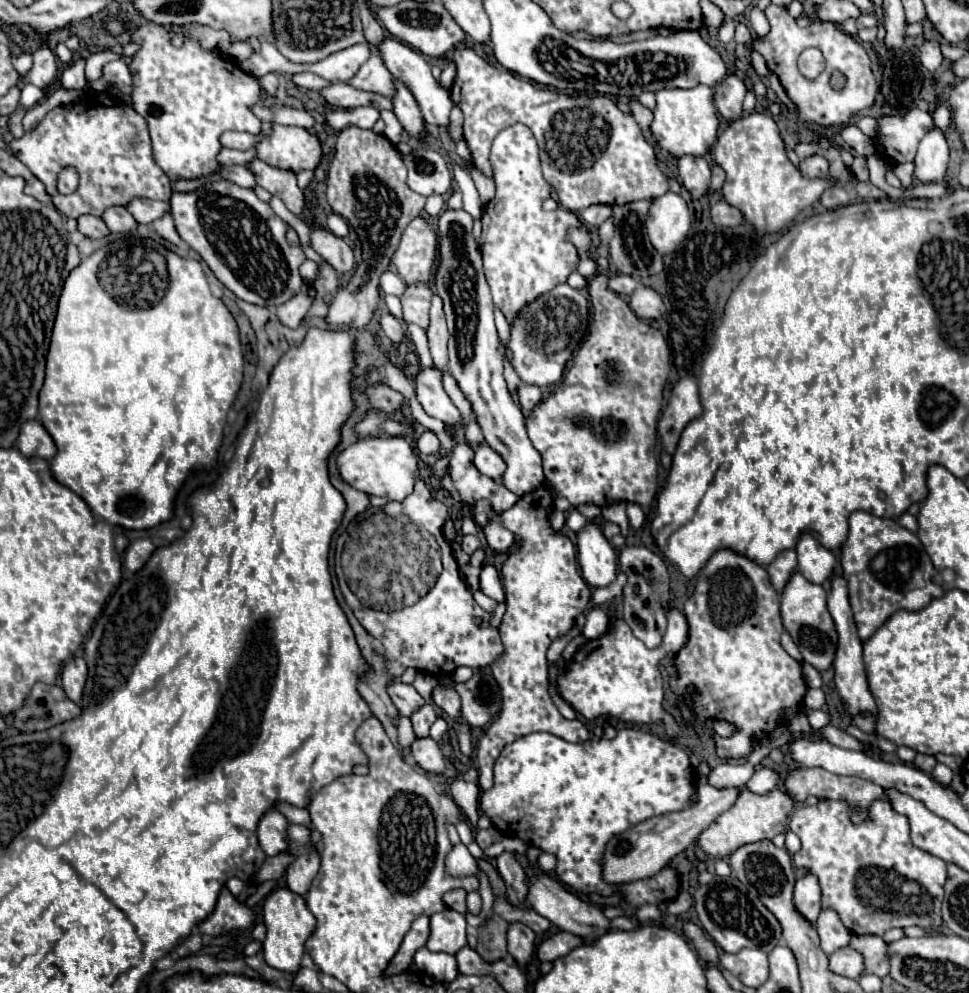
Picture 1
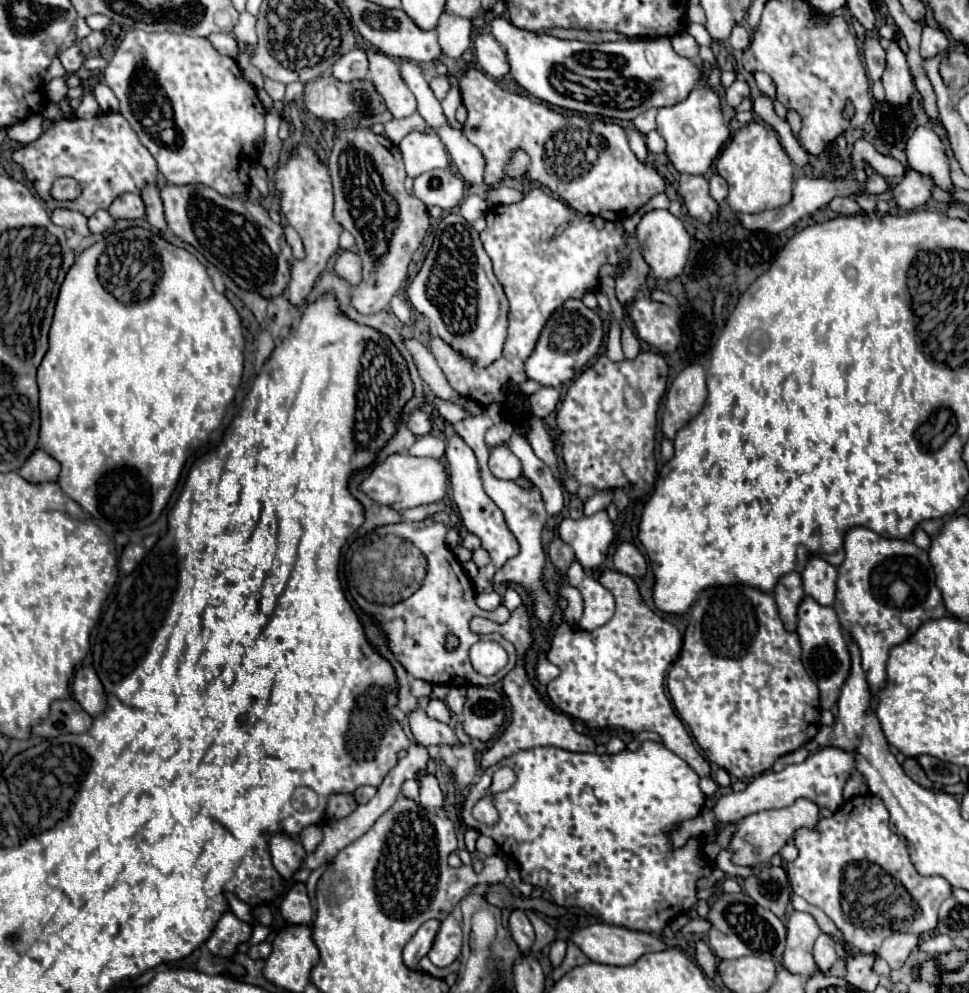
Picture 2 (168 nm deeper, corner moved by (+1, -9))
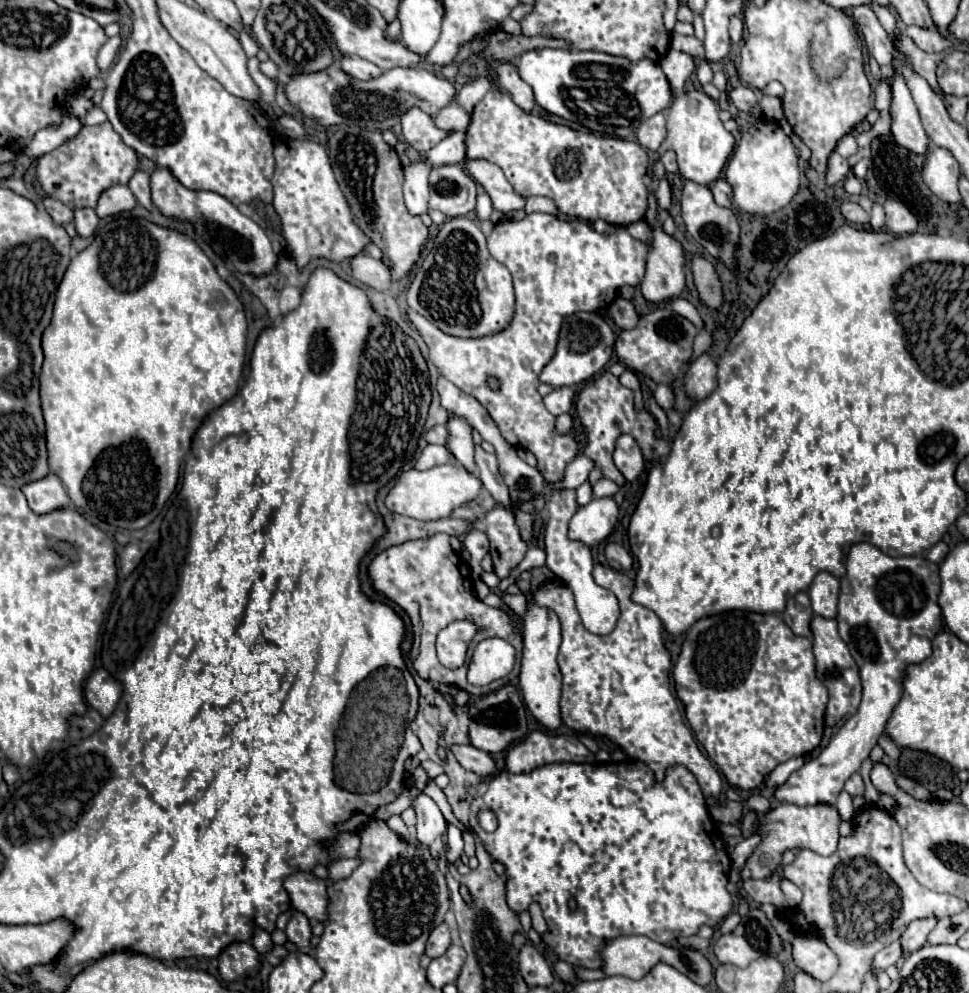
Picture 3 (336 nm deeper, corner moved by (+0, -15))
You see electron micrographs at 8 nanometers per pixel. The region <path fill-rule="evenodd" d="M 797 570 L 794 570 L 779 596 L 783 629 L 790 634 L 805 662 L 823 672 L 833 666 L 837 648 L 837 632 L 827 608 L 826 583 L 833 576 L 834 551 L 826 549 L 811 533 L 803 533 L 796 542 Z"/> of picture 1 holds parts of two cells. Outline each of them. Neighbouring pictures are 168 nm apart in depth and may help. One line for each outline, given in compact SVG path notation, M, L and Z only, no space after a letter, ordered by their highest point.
M803 533L796 542L797 570L810 583L826 585L833 576L834 551L826 549L811 533Z
M794 570L779 596L783 629L790 634L803 660L819 672L833 666L837 648L837 632L827 608L827 592L826 585L810 583L802 576L802 573Z

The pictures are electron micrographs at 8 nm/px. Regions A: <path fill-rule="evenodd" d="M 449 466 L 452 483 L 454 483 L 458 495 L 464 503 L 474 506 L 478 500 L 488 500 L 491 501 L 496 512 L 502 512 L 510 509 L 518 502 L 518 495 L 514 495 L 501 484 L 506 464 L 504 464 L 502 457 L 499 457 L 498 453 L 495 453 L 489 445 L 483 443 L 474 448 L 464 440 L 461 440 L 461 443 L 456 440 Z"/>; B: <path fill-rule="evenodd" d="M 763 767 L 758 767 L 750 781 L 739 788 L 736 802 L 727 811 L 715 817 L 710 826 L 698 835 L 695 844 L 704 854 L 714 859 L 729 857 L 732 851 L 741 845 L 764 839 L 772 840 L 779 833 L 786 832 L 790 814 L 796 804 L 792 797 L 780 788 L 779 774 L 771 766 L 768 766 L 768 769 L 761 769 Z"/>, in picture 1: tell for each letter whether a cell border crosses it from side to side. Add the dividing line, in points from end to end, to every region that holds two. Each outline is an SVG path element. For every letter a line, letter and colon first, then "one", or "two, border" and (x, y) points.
A: two, border (475, 448), (472, 458), (473, 464), (483, 474), (500, 482)
B: two, border (744, 787), (759, 794), (779, 787)

